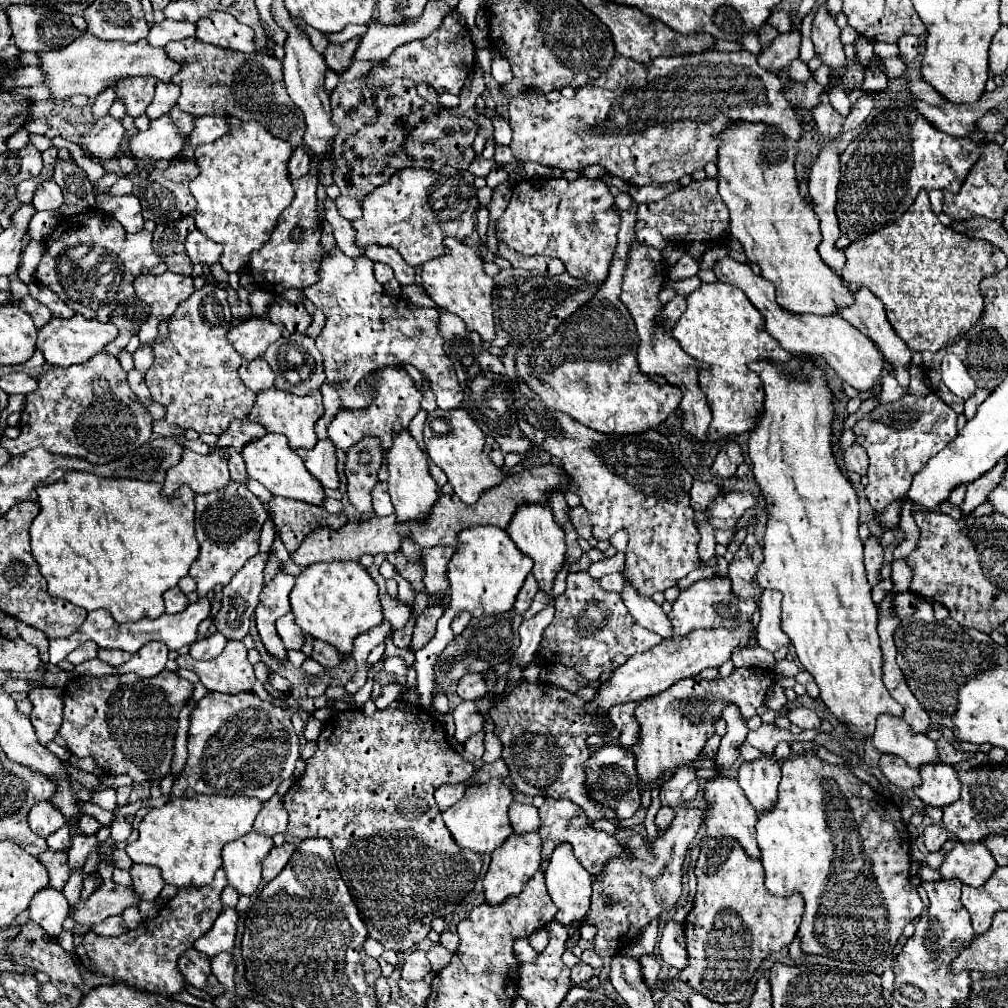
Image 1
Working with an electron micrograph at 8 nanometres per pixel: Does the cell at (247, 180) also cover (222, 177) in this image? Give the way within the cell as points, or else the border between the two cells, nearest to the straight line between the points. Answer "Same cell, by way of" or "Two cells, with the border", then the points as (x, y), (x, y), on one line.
Same cell, by way of (234, 178)

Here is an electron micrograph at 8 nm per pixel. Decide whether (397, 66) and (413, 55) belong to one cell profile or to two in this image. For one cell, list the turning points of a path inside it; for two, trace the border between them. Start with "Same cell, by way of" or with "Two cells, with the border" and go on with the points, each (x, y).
Same cell, by way of (402, 52)

